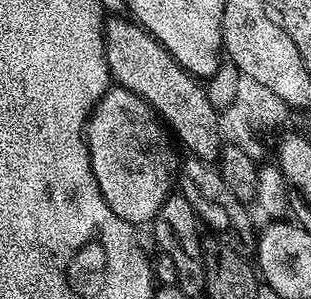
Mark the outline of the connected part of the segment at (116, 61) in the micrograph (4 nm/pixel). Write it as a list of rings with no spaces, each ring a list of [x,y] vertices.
[[[108,19],[105,24],[105,39],[107,65],[112,81],[118,87],[139,93],[162,117],[174,139],[191,151],[188,153],[194,159],[218,161],[225,137],[222,136],[224,133],[220,127],[220,113],[210,104],[206,87],[190,72],[185,71],[150,32],[130,19]]]

